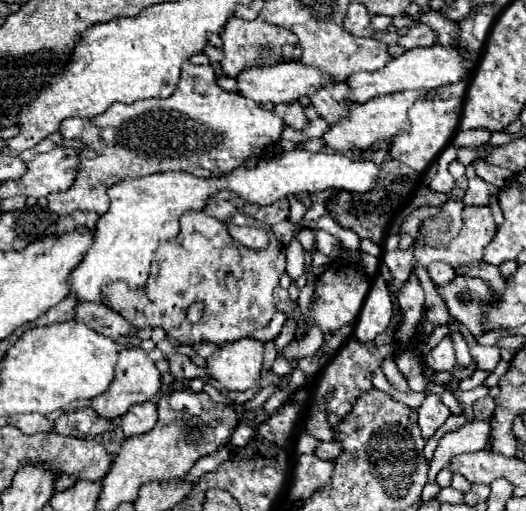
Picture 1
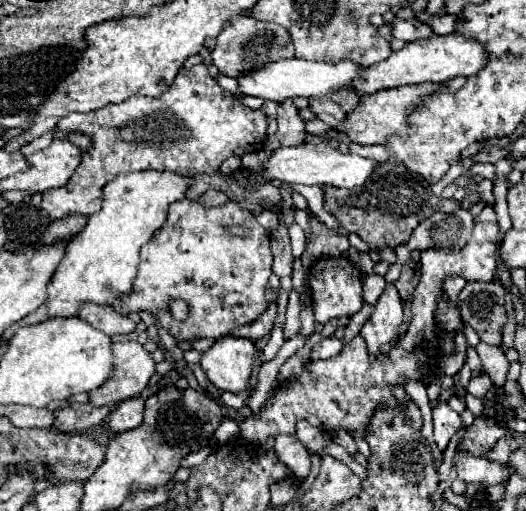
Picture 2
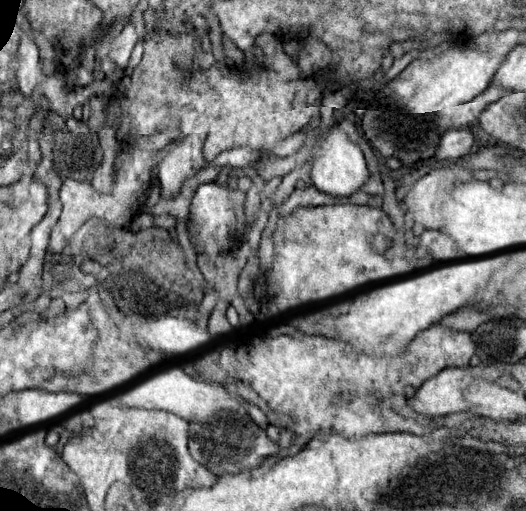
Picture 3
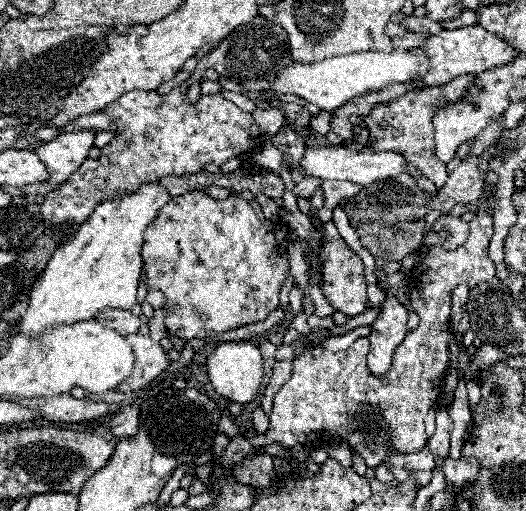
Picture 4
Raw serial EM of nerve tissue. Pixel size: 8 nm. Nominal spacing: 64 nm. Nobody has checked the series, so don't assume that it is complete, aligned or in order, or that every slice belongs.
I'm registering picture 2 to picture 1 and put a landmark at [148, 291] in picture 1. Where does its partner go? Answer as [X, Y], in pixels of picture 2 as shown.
[138, 287]

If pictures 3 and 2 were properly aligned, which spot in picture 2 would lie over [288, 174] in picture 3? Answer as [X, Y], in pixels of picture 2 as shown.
[279, 345]

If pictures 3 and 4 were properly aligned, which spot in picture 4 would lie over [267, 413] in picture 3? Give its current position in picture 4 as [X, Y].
[221, 89]

